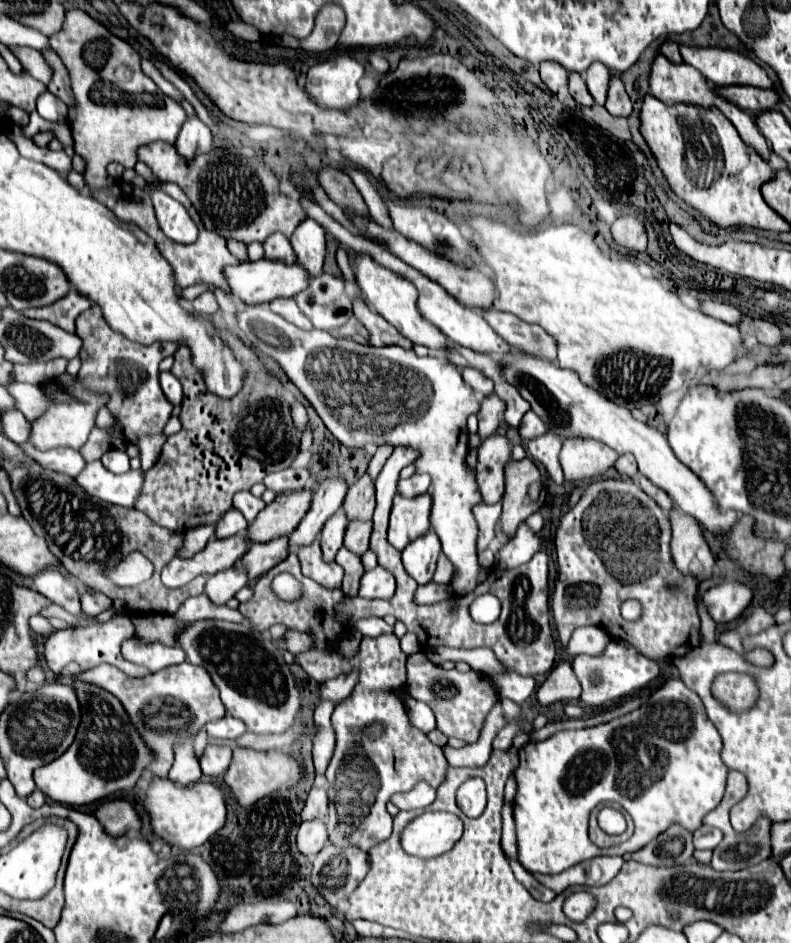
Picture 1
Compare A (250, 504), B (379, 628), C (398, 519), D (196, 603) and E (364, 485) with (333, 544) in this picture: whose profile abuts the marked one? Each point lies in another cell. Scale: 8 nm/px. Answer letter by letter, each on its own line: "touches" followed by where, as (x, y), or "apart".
A: apart
B: apart
C: apart
D: apart
E: touches (345, 514)

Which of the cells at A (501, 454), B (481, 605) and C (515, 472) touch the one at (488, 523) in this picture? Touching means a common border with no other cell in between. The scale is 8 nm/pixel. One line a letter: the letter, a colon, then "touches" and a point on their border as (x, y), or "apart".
A: touches (490, 504)
B: apart
C: touches (501, 514)

